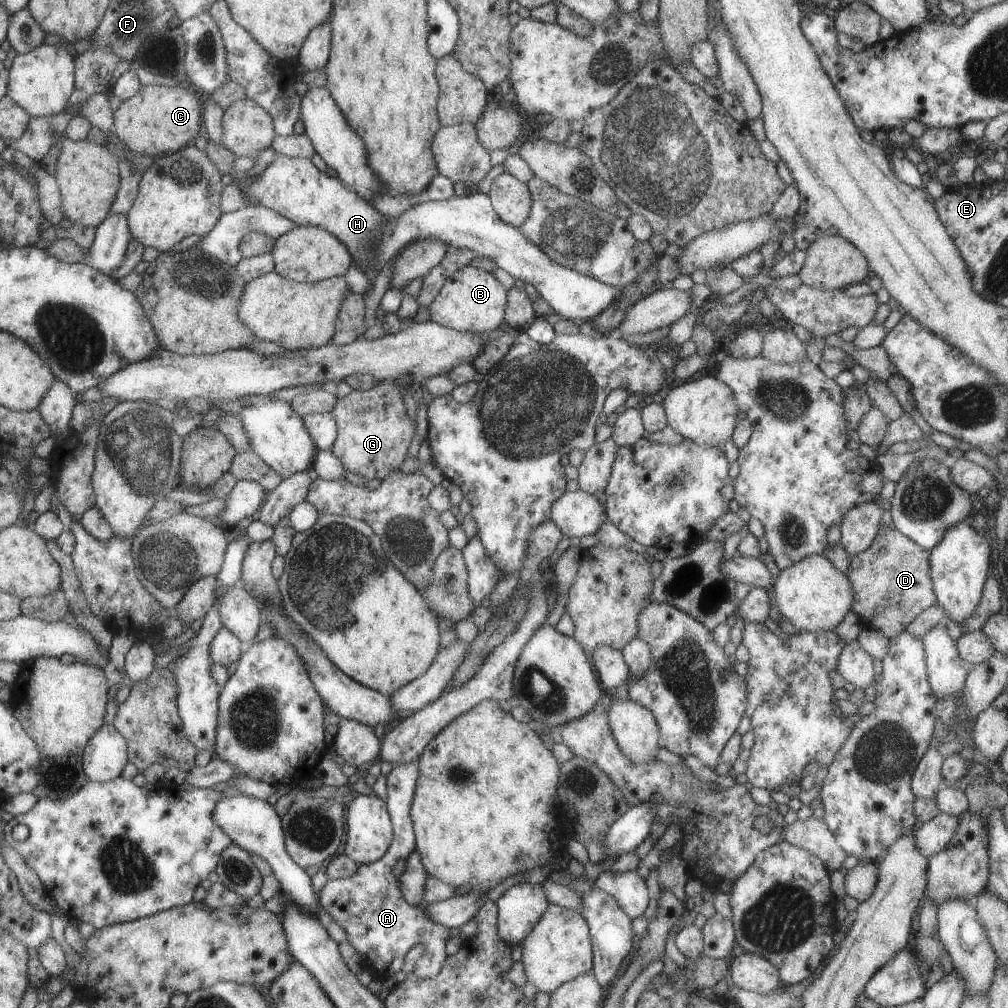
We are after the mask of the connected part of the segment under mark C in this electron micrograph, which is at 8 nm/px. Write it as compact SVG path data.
M144 85L133 98L123 101L120 108L114 112L115 134L120 143L140 155L156 158L179 152L193 144L194 139L199 136L203 110L204 98L189 92L183 85L172 88Z

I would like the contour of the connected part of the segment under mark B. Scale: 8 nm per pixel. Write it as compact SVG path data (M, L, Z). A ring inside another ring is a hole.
M467 265L449 276L430 306L430 313L431 321L437 324L459 332L484 335L503 326L506 308L506 288L492 273Z

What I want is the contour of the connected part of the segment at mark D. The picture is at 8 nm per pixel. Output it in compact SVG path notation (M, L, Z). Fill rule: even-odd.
M894 528L881 531L872 545L851 558L847 578L854 592L851 609L864 622L876 618L876 606L896 606L896 614L884 616L884 622L874 624L889 640L901 634L924 610L937 605L930 569L930 551L921 548Z

